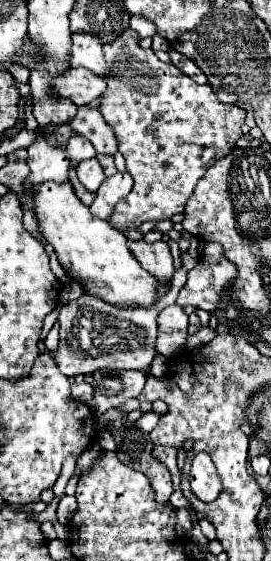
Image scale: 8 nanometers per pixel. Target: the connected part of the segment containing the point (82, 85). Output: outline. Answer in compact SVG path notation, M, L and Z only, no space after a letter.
M72 69L60 75L54 83L58 97L68 97L76 105L86 105L98 99L106 91L106 83L100 75L88 69Z

